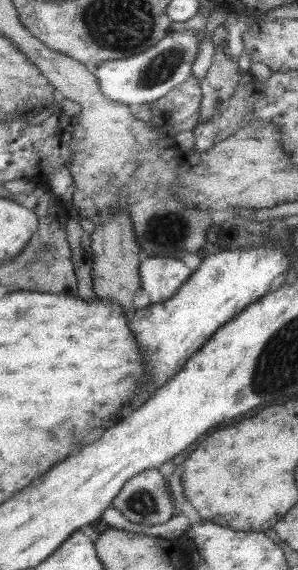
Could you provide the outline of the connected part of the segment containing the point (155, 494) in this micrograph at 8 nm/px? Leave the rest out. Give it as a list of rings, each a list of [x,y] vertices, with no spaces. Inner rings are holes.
[[[157,468],[141,471],[127,479],[115,495],[112,507],[127,521],[141,525],[165,523],[173,516],[167,487]]]

